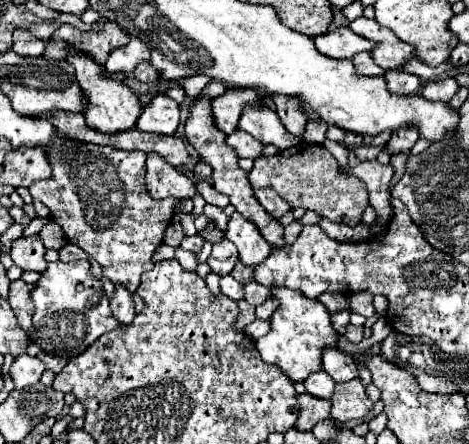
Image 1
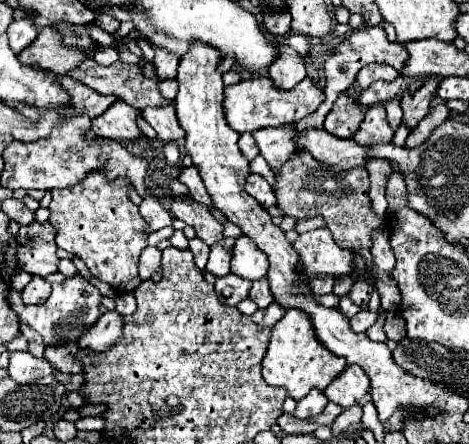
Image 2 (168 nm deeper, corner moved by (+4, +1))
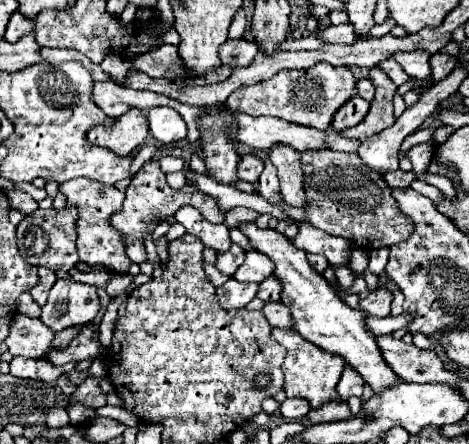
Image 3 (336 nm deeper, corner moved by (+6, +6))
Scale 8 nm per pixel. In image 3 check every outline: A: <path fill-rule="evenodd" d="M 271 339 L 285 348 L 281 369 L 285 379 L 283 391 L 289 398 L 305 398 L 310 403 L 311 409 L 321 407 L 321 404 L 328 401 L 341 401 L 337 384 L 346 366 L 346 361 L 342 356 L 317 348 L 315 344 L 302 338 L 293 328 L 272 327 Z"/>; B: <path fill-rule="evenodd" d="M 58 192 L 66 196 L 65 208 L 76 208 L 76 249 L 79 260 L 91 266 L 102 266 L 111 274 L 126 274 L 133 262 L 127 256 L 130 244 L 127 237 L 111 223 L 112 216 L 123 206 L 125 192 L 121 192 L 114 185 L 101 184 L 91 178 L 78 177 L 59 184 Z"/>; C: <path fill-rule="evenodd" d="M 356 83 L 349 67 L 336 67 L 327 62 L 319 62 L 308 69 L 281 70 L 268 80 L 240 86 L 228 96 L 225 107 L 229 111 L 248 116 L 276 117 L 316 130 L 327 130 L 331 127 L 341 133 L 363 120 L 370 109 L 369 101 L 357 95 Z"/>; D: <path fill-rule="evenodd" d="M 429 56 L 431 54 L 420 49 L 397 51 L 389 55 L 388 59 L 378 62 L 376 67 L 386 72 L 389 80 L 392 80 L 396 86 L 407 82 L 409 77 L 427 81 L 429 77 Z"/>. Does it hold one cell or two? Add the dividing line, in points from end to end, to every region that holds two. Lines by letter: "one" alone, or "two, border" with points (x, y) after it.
A: one
B: one
C: two, border (356, 95), (352, 95), (333, 113), (330, 122), (331, 126)
D: two, border (388, 57), (391, 57), (409, 76)

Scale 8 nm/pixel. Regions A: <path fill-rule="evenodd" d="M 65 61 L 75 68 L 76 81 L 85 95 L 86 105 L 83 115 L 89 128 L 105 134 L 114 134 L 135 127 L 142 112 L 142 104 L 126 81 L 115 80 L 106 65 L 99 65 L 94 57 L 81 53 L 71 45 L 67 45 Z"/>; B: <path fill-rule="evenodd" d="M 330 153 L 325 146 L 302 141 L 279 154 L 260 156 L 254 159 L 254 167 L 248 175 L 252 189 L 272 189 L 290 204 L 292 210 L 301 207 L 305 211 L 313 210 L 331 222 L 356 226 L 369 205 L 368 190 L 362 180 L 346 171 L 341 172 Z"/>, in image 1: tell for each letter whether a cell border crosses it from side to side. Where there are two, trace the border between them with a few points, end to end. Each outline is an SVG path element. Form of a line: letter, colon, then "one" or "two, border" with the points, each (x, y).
A: one
B: one

